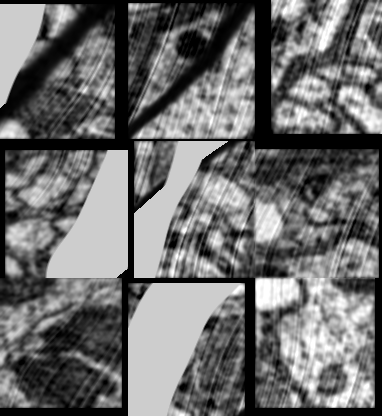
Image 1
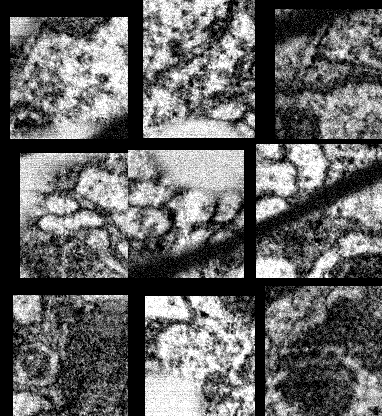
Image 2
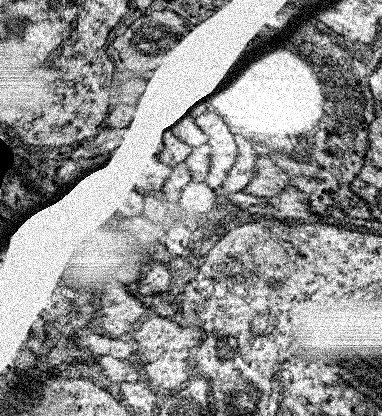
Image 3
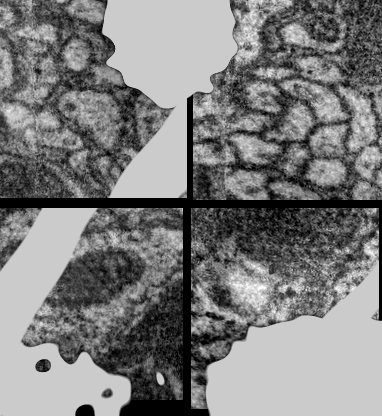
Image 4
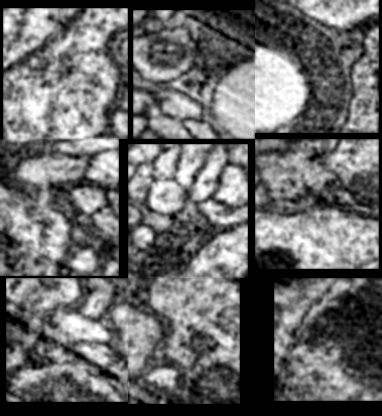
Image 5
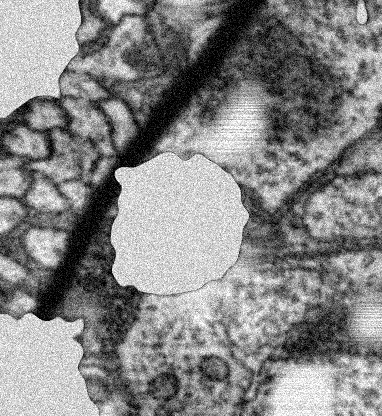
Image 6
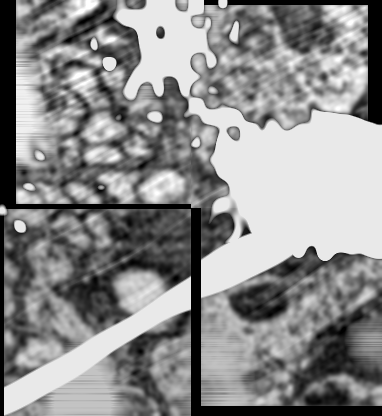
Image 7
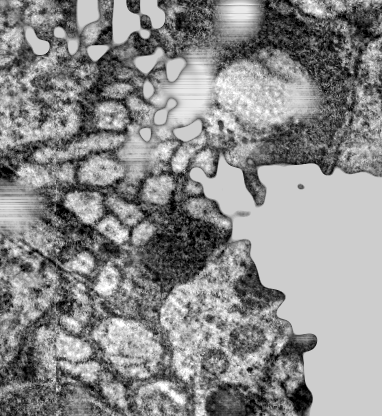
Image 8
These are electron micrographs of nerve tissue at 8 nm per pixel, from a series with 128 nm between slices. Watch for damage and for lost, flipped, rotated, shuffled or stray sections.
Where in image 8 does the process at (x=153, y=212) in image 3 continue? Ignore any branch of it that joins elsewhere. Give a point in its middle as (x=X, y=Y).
(x=130, y=213)

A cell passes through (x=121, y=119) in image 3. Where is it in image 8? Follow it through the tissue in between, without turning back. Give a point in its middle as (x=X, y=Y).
(x=106, y=115)

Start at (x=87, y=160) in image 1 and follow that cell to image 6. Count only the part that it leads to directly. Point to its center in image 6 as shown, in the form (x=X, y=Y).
(x=73, y=159)

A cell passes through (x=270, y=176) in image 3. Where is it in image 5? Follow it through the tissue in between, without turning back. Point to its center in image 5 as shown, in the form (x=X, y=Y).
(x=237, y=189)

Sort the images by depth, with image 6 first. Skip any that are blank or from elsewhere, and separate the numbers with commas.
6, 7, 1, 2, 4, 8, 5, 3

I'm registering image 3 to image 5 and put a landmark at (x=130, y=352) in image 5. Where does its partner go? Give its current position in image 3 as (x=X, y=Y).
(x=153, y=366)

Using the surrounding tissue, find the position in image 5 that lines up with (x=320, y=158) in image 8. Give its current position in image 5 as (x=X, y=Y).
(x=317, y=149)

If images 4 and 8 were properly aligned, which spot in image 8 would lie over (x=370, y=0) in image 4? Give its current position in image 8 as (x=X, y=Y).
(x=188, y=15)

